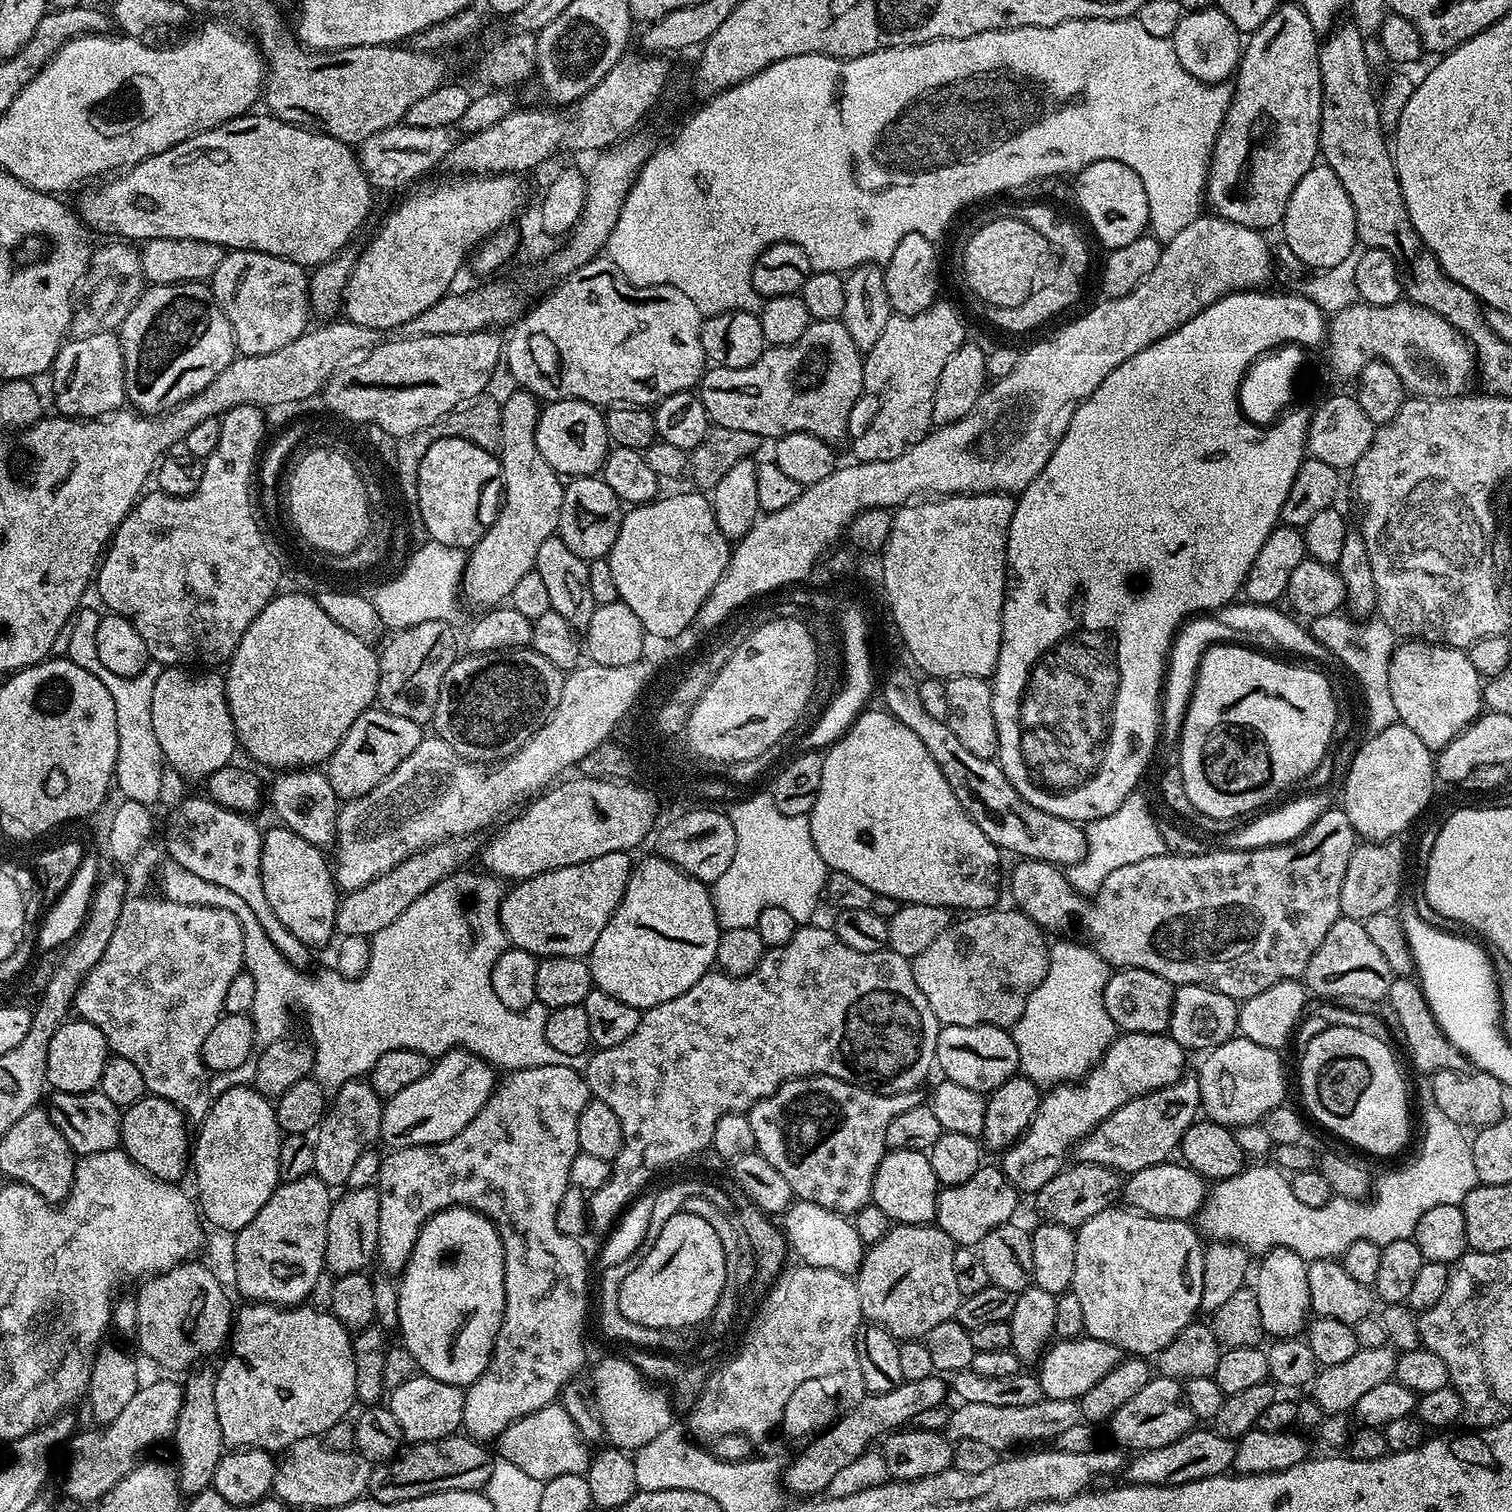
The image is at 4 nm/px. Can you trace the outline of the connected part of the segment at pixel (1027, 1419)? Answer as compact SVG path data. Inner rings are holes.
M1044 1399L1034 1406L985 1406L982 1402L957 1403L952 1408L952 1417L946 1429L953 1441L974 1438L987 1442L997 1450L1016 1450L1021 1446L1036 1446L1039 1440L1055 1441L1056 1437L1066 1434L1073 1426L1078 1426L1084 1415L1079 1403L1074 1400ZM1019 1444L1024 1444L1020 1445ZM1008 1448L1008 1449L1004 1449Z

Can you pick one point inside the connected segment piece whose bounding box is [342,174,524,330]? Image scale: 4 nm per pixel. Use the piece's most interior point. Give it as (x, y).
(411, 262)

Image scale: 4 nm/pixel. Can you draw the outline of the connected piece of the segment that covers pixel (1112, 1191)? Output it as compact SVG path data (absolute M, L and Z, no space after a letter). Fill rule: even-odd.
M1069 1163L1046 1186L1035 1192L1036 1208L1043 1219L1050 1224L1061 1224L1070 1229L1077 1229L1080 1225L1094 1218L1094 1214L1102 1214L1102 1210L1113 1207L1122 1196L1122 1176L1112 1168L1097 1164Z

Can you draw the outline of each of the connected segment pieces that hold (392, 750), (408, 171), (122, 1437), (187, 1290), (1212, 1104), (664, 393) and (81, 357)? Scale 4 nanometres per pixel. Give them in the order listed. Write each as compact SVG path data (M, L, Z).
M373 706L359 716L346 730L346 738L334 750L326 762L326 775L334 794L341 801L347 802L362 794L372 792L392 773L399 764L420 745L422 739L421 725L410 722L410 718L398 718L398 714L385 712L379 706Z
M401 122L360 141L360 169L368 175L368 182L373 189L404 188L407 184L422 179L427 172L434 171L436 164L437 168L443 165L446 154L450 154L454 143L452 134L452 128L423 128Z
M172 1380L145 1383L114 1421L103 1426L92 1426L89 1432L77 1431L70 1440L72 1453L68 1456L68 1469L64 1472L65 1494L84 1504L98 1502L110 1489L118 1486L123 1476L130 1474L147 1448L162 1443L167 1436L169 1439L175 1433L183 1400L184 1390L177 1381L176 1384Z
M204 1262L176 1264L170 1270L147 1277L136 1292L136 1340L140 1348L156 1364L169 1368L172 1372L183 1373L199 1365L207 1356L212 1356L220 1347L229 1343L234 1304L228 1301L226 1288L214 1278L214 1274Z
M1241 1034L1211 1049L1198 1071L1203 1115L1231 1129L1261 1123L1264 1116L1285 1103L1284 1064L1280 1056L1279 1051L1258 1046Z
M597 258L586 266L574 270L566 279L561 280L547 295L537 299L516 321L511 329L511 332L513 331L512 337L506 340L506 364L508 360L508 372L520 383L517 385L544 402L565 399L584 400L587 404L597 406L655 406L670 394L687 392L699 385L700 378L706 371L702 338L700 337L701 323L702 313L698 310L698 306L694 306L694 302L690 302L690 298L686 298L686 294L682 294L682 290L669 284L656 284L652 288L640 288L637 284L631 284L616 269L616 263L613 260Z
M103 332L69 339L58 350L52 363L52 392L56 395L55 411L73 418L103 418L108 412L125 407L124 359L120 337Z

